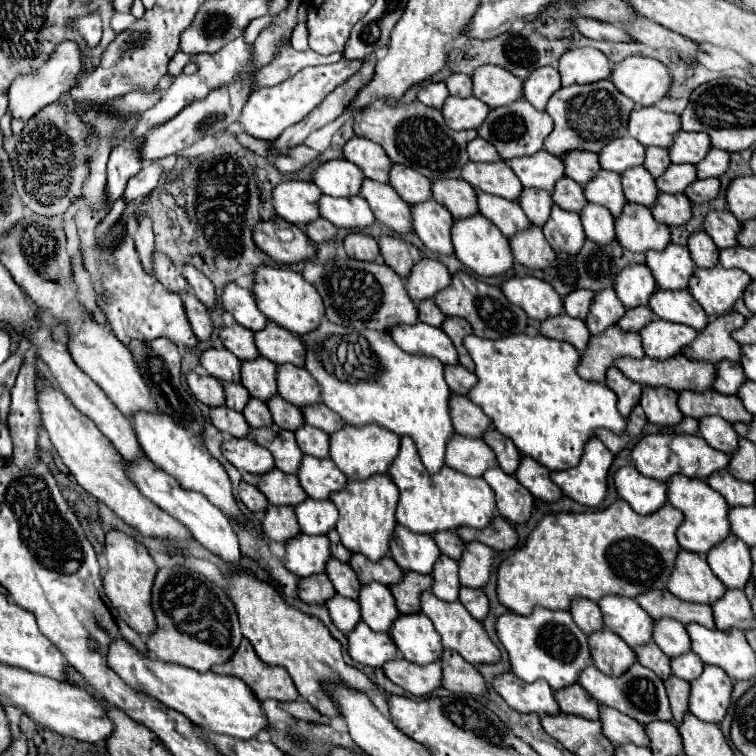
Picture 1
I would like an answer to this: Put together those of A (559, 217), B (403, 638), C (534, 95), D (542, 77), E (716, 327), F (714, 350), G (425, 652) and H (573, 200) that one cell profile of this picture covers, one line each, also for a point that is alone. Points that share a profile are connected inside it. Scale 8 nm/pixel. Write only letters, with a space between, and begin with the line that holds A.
A
B G
C D
E F
H

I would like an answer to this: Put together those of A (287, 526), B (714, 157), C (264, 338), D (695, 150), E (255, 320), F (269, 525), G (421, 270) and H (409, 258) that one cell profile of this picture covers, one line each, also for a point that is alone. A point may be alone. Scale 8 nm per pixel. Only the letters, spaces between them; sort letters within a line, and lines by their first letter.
A F
B
C
D
E
G
H

